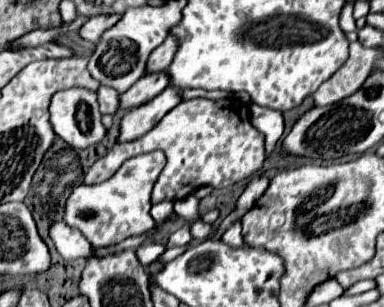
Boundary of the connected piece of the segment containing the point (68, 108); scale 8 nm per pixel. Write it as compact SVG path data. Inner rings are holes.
M67 88L53 94L49 104L51 126L71 148L89 148L105 136L95 92Z

